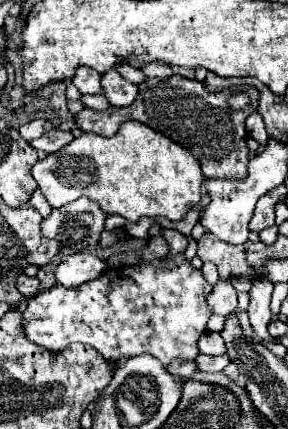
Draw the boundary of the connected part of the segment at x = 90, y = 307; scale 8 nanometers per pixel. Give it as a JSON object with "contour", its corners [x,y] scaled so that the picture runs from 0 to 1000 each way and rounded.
{"contour":[[[566,534],[559,548],[587,566],[580,599],[601,599],[601,622],[587,608],[545,604],[524,613],[476,613],[462,622],[378,627],[351,646],[274,669],[240,674],[191,664],[177,674],[135,678],[122,692],[94,697],[94,720],[80,725],[87,786],[184,823],[219,818],[240,800],[302,800],[337,814],[378,846],[406,846],[497,823],[531,828],[573,855],[615,832],[670,841],[691,828],[684,795],[719,772],[719,748],[740,734],[740,725],[719,716],[719,688],[740,678],[740,669],[712,655],[705,636],[691,627],[670,627],[663,613],[635,599],[649,552],[601,534]]]}

